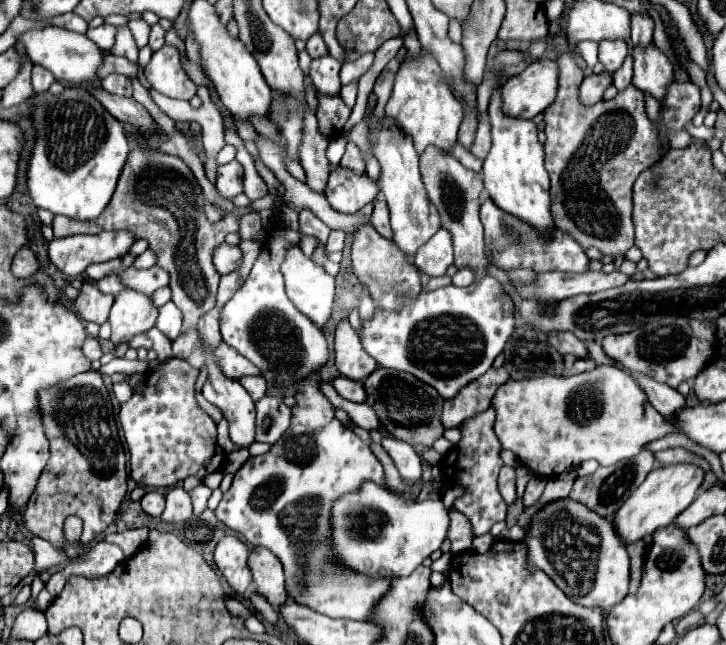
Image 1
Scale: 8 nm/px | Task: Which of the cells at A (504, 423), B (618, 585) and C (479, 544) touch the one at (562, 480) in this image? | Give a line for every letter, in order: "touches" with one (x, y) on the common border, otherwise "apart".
A: touches (561, 472)
B: touches (554, 499)
C: apart

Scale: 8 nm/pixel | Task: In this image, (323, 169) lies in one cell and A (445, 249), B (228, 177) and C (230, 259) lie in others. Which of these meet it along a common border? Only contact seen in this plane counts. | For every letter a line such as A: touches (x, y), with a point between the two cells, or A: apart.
A: apart
B: apart
C: apart

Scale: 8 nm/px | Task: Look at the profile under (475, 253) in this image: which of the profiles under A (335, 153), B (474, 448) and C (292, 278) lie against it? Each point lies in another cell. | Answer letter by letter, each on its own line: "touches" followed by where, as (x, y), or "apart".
A: apart
B: apart
C: apart

